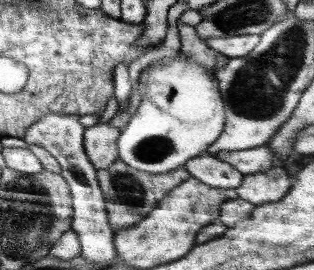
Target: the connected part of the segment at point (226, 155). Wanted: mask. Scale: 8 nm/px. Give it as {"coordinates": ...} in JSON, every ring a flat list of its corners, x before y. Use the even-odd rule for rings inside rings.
{"coordinates":[[266,145,236,152,216,152,214,157,222,160,222,162,228,162,230,166,244,175,266,172,272,167,281,166,283,162,281,160,279,164,275,164,273,152]]}

